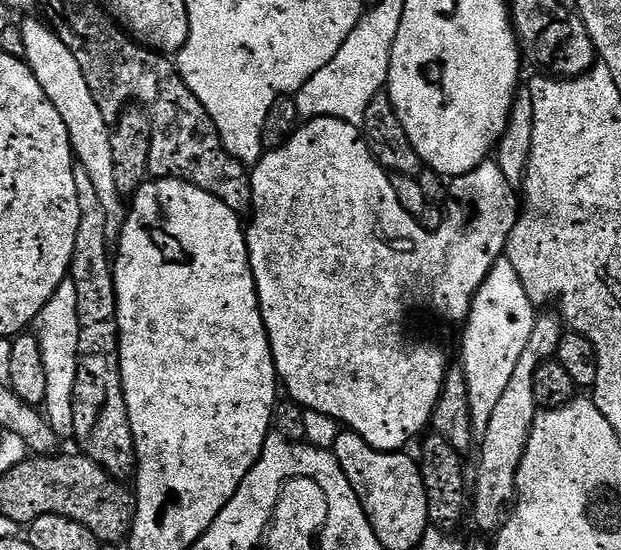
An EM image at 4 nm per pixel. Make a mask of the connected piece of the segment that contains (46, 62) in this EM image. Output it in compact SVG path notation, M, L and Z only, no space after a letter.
M29 19L21 27L21 47L25 50L23 58L29 64L31 73L35 73L35 81L43 85L43 93L47 93L51 105L55 105L59 117L63 117L63 125L67 125L67 137L71 141L76 166L87 169L87 177L91 177L95 184L95 193L99 193L99 201L103 201L103 209L107 213L107 241L110 245L115 245L121 239L127 203L121 190L115 185L110 120L109 123L105 120L108 119L107 113L95 101L91 85L87 85L87 77L83 77L83 69L79 61L75 61L71 49L63 45L63 41L53 32L48 22L38 19Z

